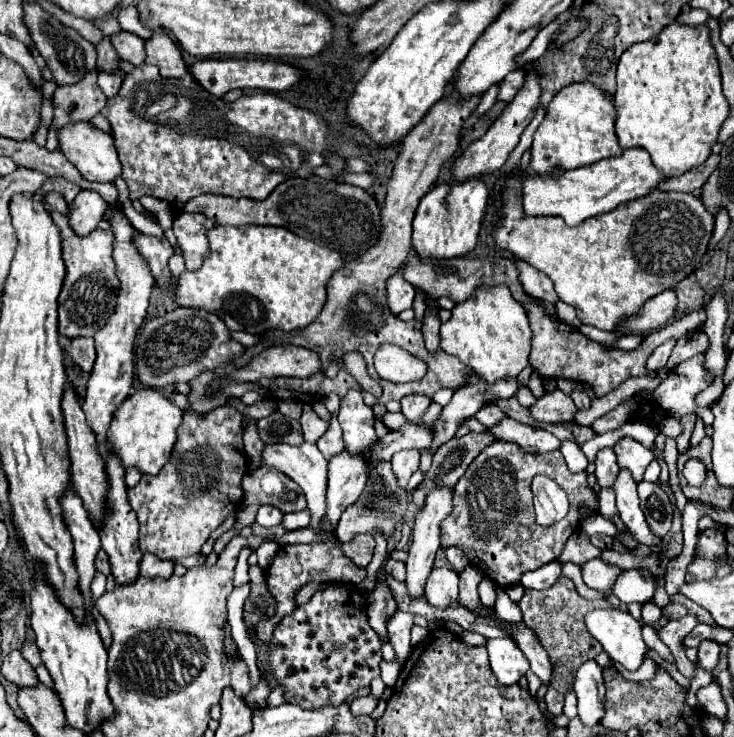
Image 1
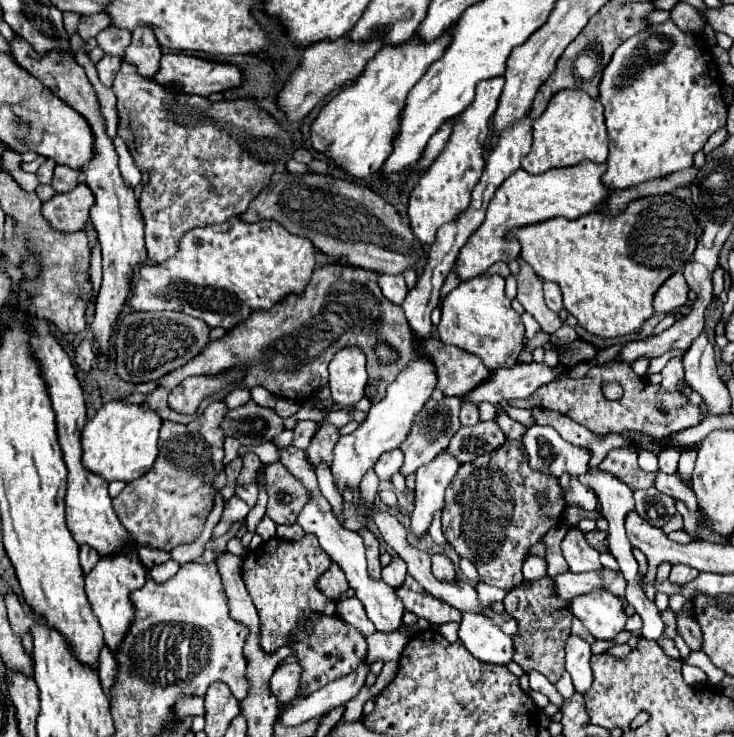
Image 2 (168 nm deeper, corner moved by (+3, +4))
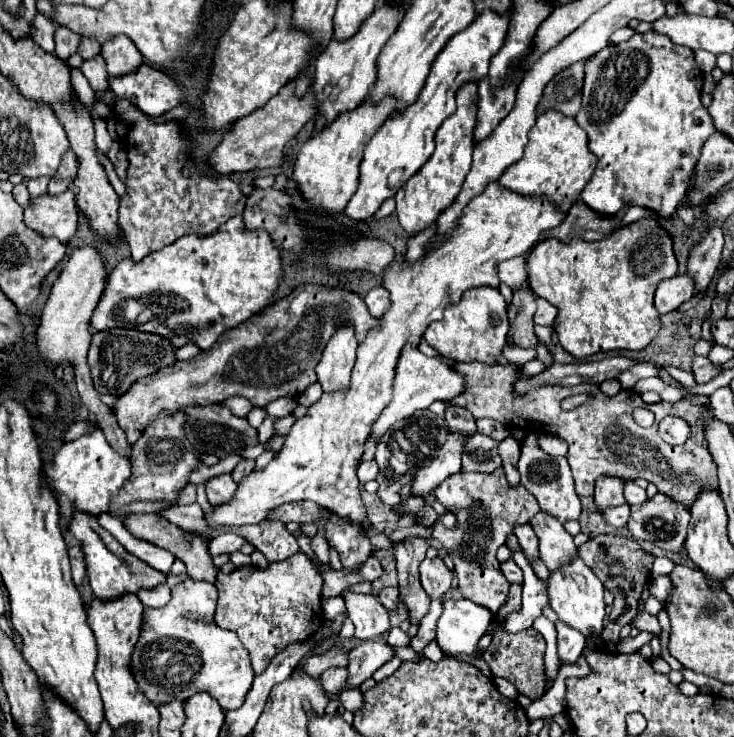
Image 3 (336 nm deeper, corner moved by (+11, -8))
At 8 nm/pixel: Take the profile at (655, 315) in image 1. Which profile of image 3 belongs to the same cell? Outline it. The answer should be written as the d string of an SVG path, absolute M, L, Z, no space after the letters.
M690 274L674 276L668 280L662 280L656 288L656 310L660 314L674 312L682 302L690 300L694 296L694 280Z

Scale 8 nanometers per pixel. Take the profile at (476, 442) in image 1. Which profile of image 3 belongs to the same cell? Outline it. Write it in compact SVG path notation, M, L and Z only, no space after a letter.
M472 434L468 438L468 444L462 456L462 470L490 474L498 468L502 468L502 458L498 454L498 442L482 434Z

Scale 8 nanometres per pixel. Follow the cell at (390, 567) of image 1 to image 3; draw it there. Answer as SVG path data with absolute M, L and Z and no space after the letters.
M382 588L380 594L378 594L378 600L386 610L396 610L398 604L400 604L398 588Z

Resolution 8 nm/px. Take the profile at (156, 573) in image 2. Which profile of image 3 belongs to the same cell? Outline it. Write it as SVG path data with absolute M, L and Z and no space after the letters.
M162 584L162 586L154 588L154 590L140 590L138 598L146 608L160 608L160 606L168 604L170 588L166 584Z

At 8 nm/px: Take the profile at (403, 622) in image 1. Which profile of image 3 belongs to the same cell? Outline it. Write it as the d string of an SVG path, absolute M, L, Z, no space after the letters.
M352 594L344 596L348 618L354 624L354 638L356 640L370 640L378 638L386 630L390 630L388 610L374 598L372 594Z

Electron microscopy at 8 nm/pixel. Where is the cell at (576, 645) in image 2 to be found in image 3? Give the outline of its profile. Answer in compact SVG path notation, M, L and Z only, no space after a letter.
M560 620L556 622L556 630L558 630L558 656L560 656L560 660L564 664L576 662L586 646L584 634L576 632L572 626L568 626Z

